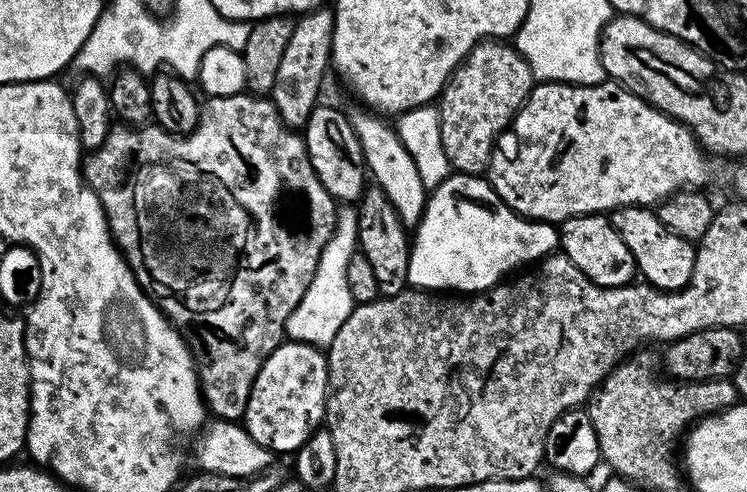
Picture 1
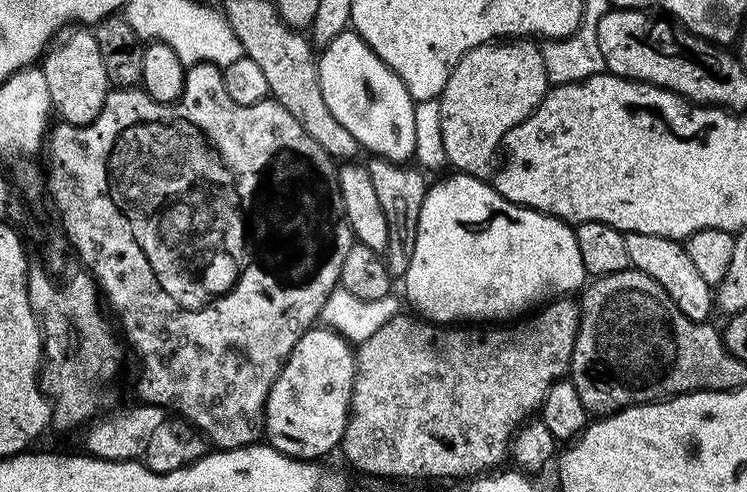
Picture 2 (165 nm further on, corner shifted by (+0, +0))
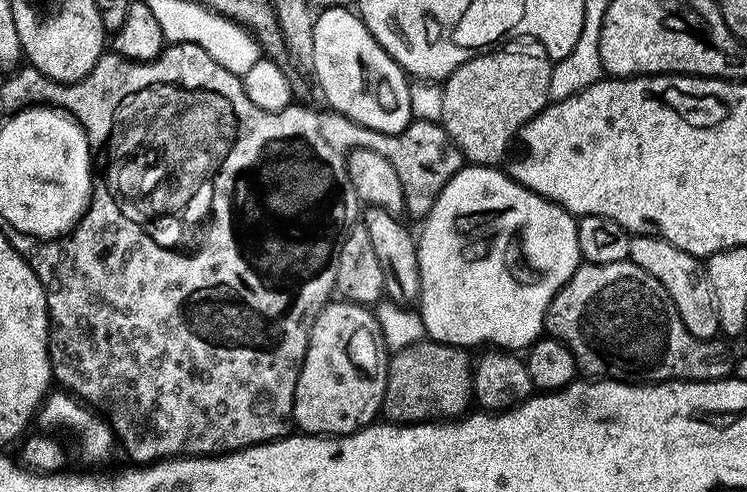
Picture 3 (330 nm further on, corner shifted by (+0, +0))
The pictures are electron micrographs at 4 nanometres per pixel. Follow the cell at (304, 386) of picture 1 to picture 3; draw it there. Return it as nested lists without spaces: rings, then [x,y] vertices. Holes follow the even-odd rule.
[[[336,303],[325,304],[312,323],[306,358],[302,362],[298,386],[294,390],[292,423],[301,433],[310,436],[349,436],[373,423],[381,415],[384,406],[390,352],[385,348],[375,311],[363,304]]]

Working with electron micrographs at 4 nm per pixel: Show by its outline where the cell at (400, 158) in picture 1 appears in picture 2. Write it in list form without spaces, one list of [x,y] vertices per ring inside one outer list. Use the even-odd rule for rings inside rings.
[[[345,30],[336,35],[321,49],[317,57],[319,86],[322,98],[330,112],[346,130],[353,134],[357,145],[372,152],[379,159],[407,163],[414,155],[414,108],[416,102],[406,90],[405,84],[354,30]]]

